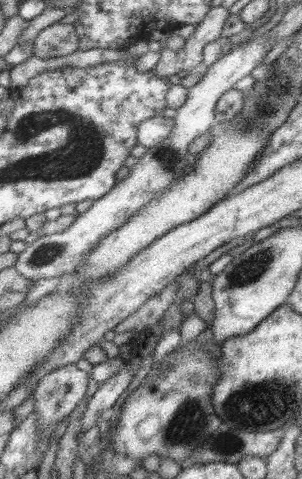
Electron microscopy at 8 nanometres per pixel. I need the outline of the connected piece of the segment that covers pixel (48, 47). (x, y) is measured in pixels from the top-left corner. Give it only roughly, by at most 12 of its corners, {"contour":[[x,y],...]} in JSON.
{"contour":[[73,24],[41,30],[35,56],[55,58],[78,49]]}

